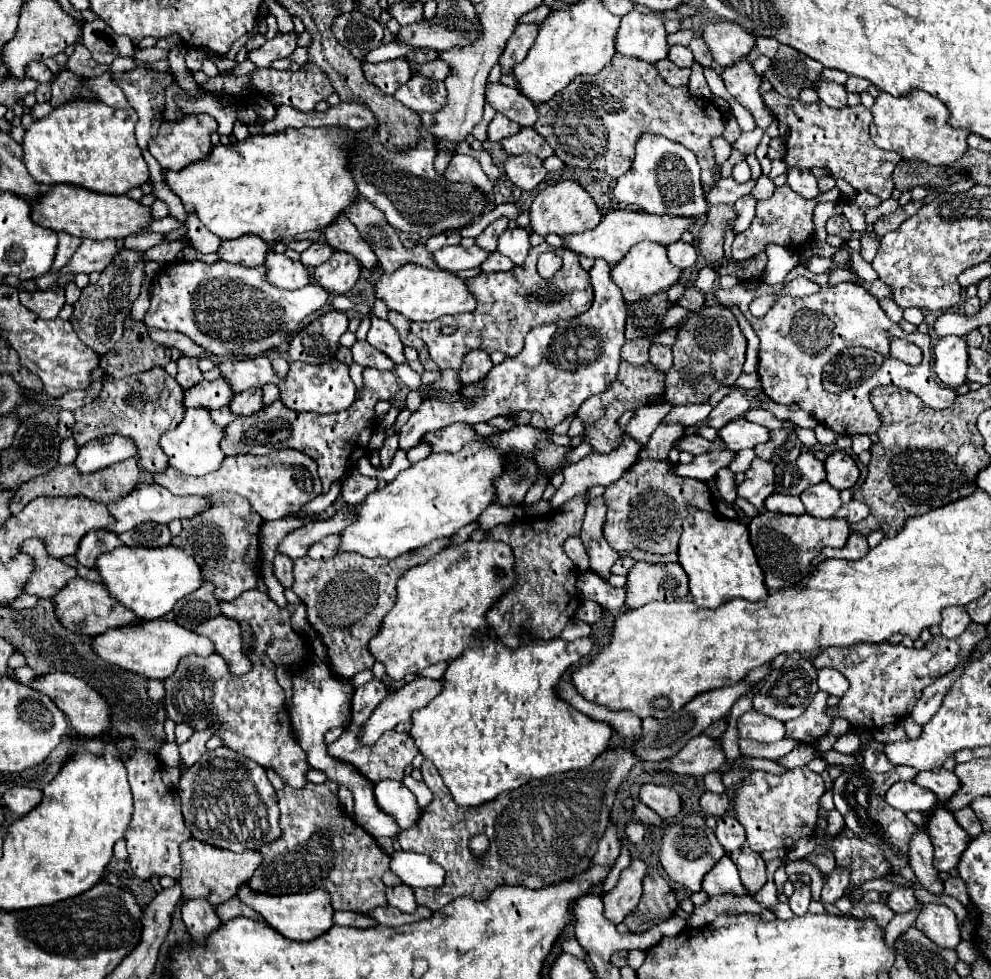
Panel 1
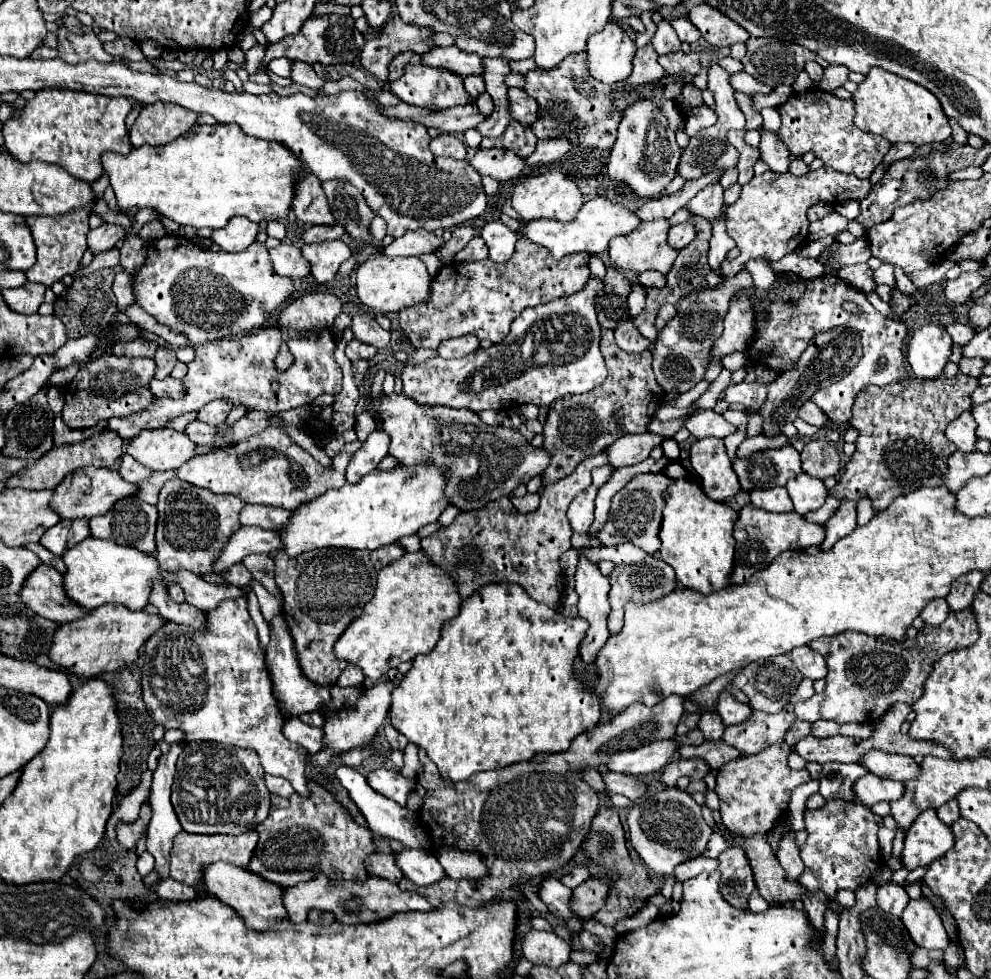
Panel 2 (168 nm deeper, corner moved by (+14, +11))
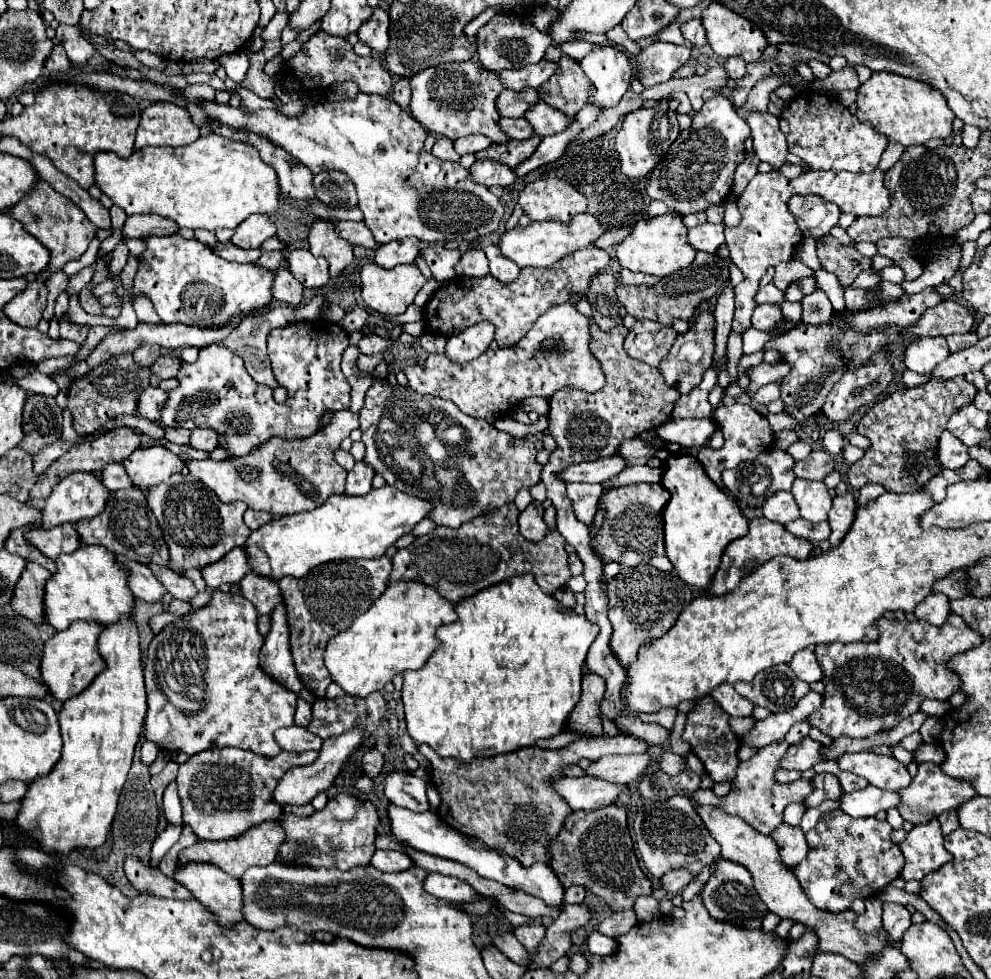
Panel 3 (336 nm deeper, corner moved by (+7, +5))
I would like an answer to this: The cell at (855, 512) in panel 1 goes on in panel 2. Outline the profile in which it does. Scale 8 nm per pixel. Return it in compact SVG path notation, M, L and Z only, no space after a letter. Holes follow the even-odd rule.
M826 497L826 503L824 503L818 511L806 513L806 519L812 521L812 523L818 523L818 525L824 525L824 523L832 517L832 513L838 509L838 505L840 505L838 499L834 499L834 497Z

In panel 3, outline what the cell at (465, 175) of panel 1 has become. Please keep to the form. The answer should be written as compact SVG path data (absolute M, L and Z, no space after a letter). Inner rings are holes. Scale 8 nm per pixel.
M443 137L437 139L437 143L433 147L433 155L439 159L445 159L445 161L459 161L461 159L461 155L457 155L457 151L453 149L453 141L443 139Z

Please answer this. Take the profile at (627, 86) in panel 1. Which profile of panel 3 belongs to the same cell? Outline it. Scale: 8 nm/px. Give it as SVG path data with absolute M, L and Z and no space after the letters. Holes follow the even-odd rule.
M561 55L557 71L537 89L541 101L557 111L563 111L571 119L589 103L593 91L595 87L587 75L583 75L579 61L571 59L569 55Z

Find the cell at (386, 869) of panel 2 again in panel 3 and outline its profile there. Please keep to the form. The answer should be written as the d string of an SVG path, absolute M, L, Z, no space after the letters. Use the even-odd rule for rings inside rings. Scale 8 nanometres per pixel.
M377 849L373 859L371 859L371 865L377 869L377 871L407 871L409 867L413 867L413 859L409 859L409 855L405 851L381 851Z

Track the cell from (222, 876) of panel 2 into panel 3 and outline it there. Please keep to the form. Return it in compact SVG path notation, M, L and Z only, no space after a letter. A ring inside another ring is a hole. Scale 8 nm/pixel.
M189 863L187 867L177 865L173 879L179 881L181 885L185 885L201 905L205 905L211 913L215 913L219 923L223 923L223 927L229 925L233 929L237 923L243 921L243 913L241 913L241 909L243 909L243 889L241 889L239 879L235 879L235 877L223 873L219 867L211 867L207 863Z

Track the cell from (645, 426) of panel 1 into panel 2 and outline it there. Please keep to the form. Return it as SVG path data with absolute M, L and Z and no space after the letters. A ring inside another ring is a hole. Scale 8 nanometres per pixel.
M606 451L584 459L568 477L542 489L540 507L532 513L518 513L510 497L490 501L484 509L460 513L452 525L438 529L426 539L420 539L422 553L440 565L456 581L462 599L488 583L512 581L522 585L528 595L548 607L556 609L564 591L564 573L560 569L560 555L570 549L572 527L566 519L566 509L572 499L590 483L590 471L606 463Z

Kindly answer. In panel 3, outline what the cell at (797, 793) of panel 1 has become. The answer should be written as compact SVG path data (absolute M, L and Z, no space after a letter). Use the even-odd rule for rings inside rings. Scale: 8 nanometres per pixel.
M775 741L767 747L763 747L763 751L757 751L751 759L739 763L729 795L725 795L723 799L717 799L711 791L699 789L697 793L693 793L693 801L697 801L699 805L701 803L719 805L725 813L741 817L747 825L751 825L759 833L771 835L783 823L783 809L791 803L803 803L805 797L815 789L813 781L807 781L807 779L799 779L799 781L787 783L787 785L775 781L775 773L779 771L779 763L781 763L783 755L787 753L787 749L789 749L787 741Z

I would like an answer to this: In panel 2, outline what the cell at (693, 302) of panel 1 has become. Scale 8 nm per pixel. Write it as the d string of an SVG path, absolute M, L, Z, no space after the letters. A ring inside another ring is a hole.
M644 271L638 275L638 281L642 285L648 285L648 287L664 287L666 285L666 279L662 273L656 273L656 271Z

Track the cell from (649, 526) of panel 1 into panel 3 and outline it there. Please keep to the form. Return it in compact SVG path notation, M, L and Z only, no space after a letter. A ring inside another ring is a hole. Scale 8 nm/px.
M639 483L639 485L625 485L625 487L617 487L617 489L611 489L603 495L601 499L601 505L605 509L609 509L609 519L605 519L605 523L611 521L609 529L601 529L599 531L599 539L595 539L595 549L599 551L599 555L605 559L605 561L617 561L621 565L627 565L627 567L637 567L641 563L647 563L651 557L655 555L665 555L665 547L663 547L663 507L667 505L669 501L669 491L663 489L661 483Z

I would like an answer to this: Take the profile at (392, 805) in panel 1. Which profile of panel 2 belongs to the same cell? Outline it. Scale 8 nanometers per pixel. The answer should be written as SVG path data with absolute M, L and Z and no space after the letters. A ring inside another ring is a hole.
M386 767L370 771L368 783L374 791L378 791L380 795L384 795L400 805L406 805L408 795L416 789L416 779L408 779L402 773L394 771L394 769L386 769Z

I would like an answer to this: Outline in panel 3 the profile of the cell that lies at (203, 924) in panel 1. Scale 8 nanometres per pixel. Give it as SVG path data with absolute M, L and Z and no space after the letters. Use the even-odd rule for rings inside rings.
M137 857L125 859L125 873L127 879L135 885L139 893L151 893L157 897L173 897L173 899L191 899L191 891L187 891L181 883L165 877L159 869L151 869L143 865Z

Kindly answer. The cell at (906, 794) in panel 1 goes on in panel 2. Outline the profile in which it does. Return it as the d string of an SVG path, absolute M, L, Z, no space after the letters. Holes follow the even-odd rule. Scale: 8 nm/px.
M864 775L864 777L860 777L860 781L856 781L854 793L856 793L856 801L864 803L866 807L870 807L872 803L878 803L878 801L892 803L902 797L904 783L880 779L874 775Z

